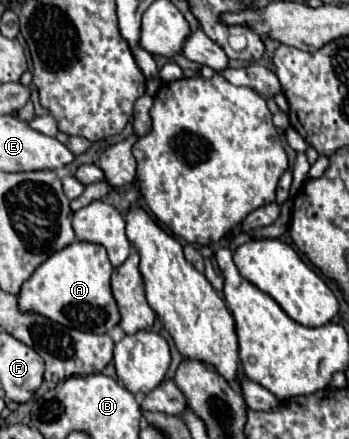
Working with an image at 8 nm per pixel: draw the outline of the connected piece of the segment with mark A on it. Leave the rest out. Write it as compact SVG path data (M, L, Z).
M75 241L65 249L53 253L45 263L41 263L29 281L21 287L19 307L21 311L33 309L51 321L57 321L65 327L87 331L87 333L107 333L119 325L121 313L111 295L111 263L107 251L101 245Z

